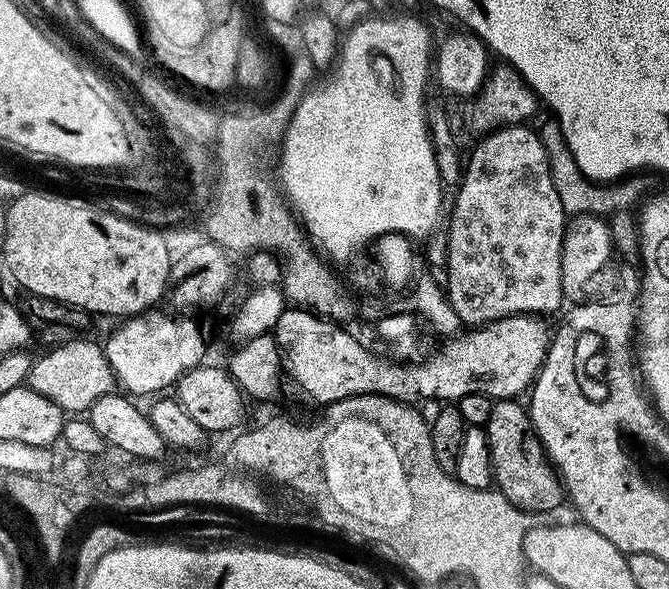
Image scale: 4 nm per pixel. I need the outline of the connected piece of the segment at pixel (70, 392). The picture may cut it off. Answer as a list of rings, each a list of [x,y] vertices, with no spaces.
[[[72,340],[69,344],[60,344],[53,352],[45,356],[36,356],[32,368],[28,372],[27,387],[33,388],[42,398],[50,398],[66,414],[84,414],[98,398],[109,395],[114,388],[114,377],[110,370],[110,362],[106,358],[103,347],[92,340]]]

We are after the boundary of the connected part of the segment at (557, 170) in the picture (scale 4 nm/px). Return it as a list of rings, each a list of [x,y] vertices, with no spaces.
[[[548,118],[544,125],[539,125],[538,131],[542,146],[546,146],[550,174],[554,178],[554,190],[558,190],[558,198],[562,198],[562,206],[569,217],[608,218],[616,211],[635,209],[645,199],[644,184],[642,181],[636,180],[640,178],[625,178],[619,182],[597,182],[586,179],[582,170],[578,170],[578,162],[574,162],[574,154],[568,149],[566,138],[555,119]]]

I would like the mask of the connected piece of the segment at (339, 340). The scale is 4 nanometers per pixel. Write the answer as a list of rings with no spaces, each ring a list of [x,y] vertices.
[[[299,306],[285,309],[282,318],[276,323],[274,335],[280,348],[282,368],[287,379],[289,376],[300,387],[301,394],[312,404],[327,406],[351,396],[380,395],[404,404],[415,405],[426,399],[459,402],[466,394],[482,394],[493,401],[523,397],[523,392],[525,395],[531,389],[540,367],[544,365],[548,345],[552,342],[554,332],[551,327],[548,329],[548,322],[543,316],[531,314],[492,320],[488,324],[481,324],[463,334],[445,339],[441,343],[444,345],[421,364],[389,359],[387,355],[362,345],[357,338],[352,338],[343,323],[328,320],[315,311]]]

